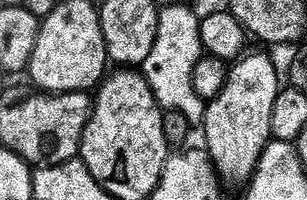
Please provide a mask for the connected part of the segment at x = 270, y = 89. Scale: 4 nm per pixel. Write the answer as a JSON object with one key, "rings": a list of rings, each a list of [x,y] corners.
{"rings":[[[248,53],[229,68],[228,78],[218,99],[207,102],[204,110],[203,144],[212,158],[219,176],[228,181],[247,182],[255,173],[264,148],[273,140],[270,115],[274,115],[274,99],[282,88],[282,73],[264,53]]]}

